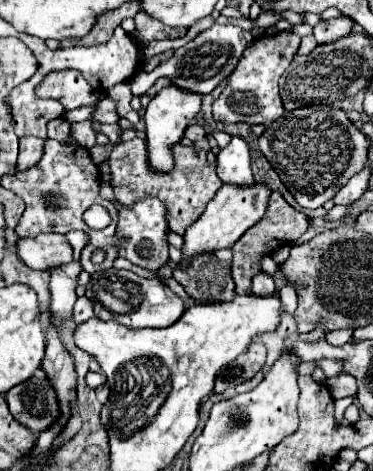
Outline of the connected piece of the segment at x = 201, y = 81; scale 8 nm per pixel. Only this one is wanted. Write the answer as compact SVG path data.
M213 24L209 30L201 32L195 40L191 40L191 42L187 42L185 46L177 48L177 50L173 52L173 56L171 56L167 62L159 64L153 72L139 72L139 74L135 74L133 80L131 80L131 92L133 92L133 96L143 96L143 94L153 86L153 82L155 82L159 76L165 76L165 78L171 80L173 86L177 86L177 88L181 88L181 90L205 96L205 94L209 94L225 76L229 76L229 74L235 70L235 66L237 66L237 62L239 62L243 50L245 50L251 42L253 42L251 32L247 32L247 30L239 28L239 26L233 26L233 24Z

